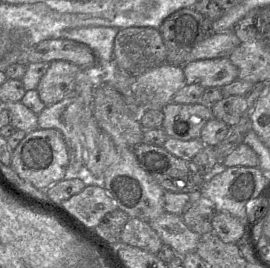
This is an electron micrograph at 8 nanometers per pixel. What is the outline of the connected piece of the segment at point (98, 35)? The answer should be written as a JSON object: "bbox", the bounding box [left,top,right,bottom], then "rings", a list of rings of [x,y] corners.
{"bbox":[61,27,118,80],"rings":[[[82,27],[61,32],[61,38],[90,47],[98,61],[95,66],[96,77],[104,80],[104,67],[112,62],[114,39],[118,30],[113,27]]]}

